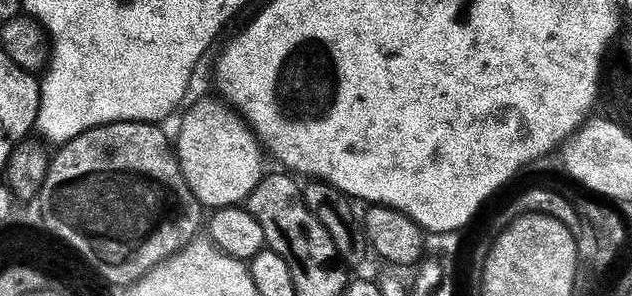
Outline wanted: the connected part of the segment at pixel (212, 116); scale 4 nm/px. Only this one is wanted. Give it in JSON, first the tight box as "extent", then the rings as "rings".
{"extent":[175,98,265,210],"rings":[[[205,98],[195,103],[184,116],[175,138],[182,174],[207,210],[242,205],[265,177],[264,151],[258,135],[236,109],[216,99]]]}

